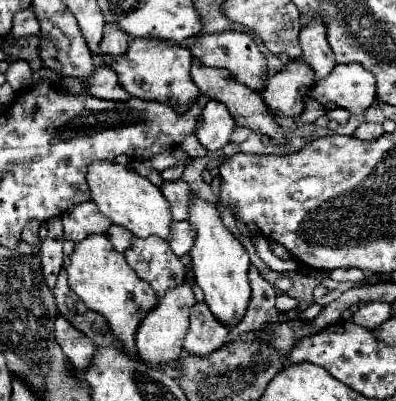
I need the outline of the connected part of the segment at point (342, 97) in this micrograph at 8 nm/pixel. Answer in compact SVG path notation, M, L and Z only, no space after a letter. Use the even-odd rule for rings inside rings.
M338 64L326 82L314 84L312 98L320 104L336 102L352 114L360 114L374 102L374 86L374 74L362 64Z

